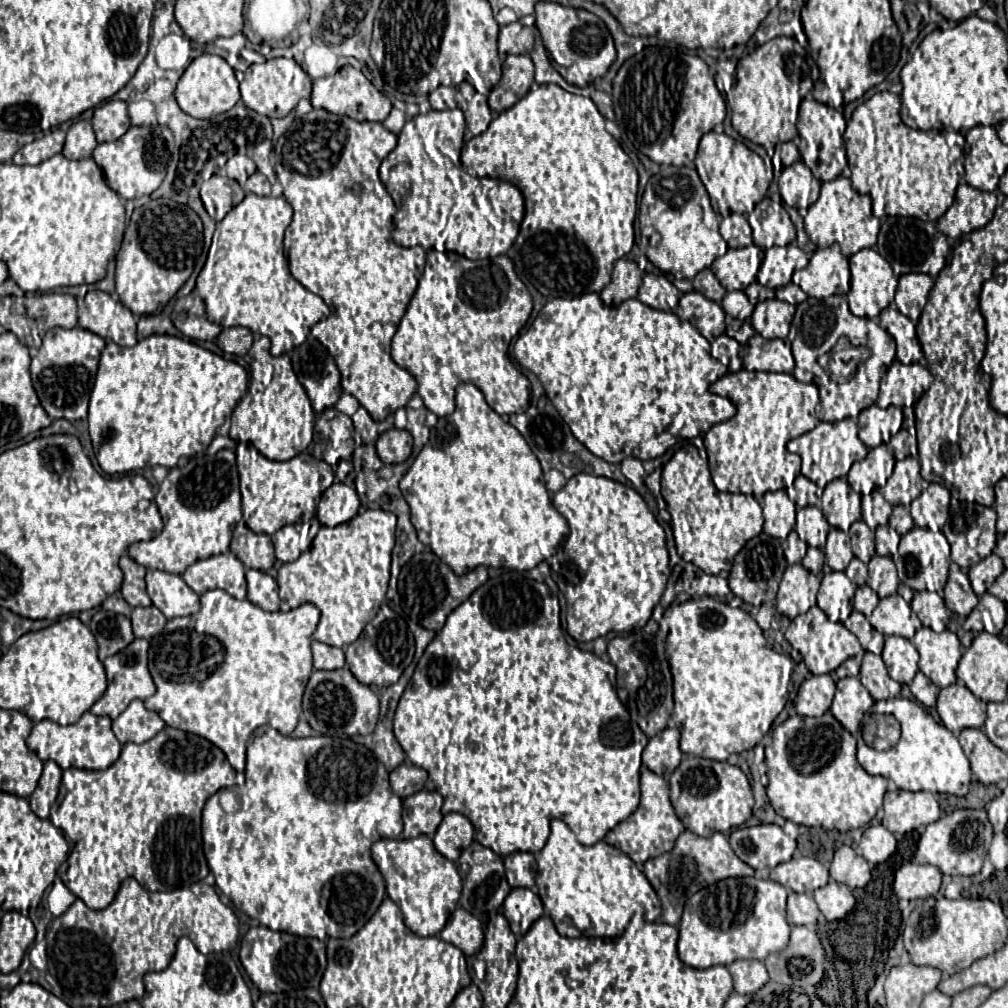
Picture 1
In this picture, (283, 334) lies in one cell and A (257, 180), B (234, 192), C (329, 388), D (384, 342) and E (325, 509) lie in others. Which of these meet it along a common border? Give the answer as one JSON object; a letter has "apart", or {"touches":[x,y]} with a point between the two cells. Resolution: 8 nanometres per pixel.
{"A":{"touches":[259,195]},"B":{"touches":[232,209]},"C":{"touches":[300,344]},"D":{"touches":[290,270]},"E":"apart"}

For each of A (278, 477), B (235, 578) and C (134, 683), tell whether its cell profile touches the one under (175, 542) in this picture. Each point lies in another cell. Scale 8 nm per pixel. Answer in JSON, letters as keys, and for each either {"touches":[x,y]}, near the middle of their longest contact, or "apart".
{"A":{"touches":[239,484]},"B":{"touches":[203,559]},"C":"apart"}

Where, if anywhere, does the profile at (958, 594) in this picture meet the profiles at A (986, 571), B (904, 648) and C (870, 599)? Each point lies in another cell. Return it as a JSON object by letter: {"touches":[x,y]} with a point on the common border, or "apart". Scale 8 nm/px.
{"A":{"touches":[971,585]},"B":"apart","C":"apart"}

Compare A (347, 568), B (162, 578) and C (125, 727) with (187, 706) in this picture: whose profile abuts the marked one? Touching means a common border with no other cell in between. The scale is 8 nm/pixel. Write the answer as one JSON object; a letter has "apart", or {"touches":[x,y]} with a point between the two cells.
{"A":{"touches":[307,603]},"B":{"touches":[199,607]},"C":{"touches":[156,713]}}

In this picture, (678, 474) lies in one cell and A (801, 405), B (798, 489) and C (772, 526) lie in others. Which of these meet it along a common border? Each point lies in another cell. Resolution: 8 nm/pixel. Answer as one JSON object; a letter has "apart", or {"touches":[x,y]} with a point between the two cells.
{"A":{"touches":[732,492]},"B":"apart","C":{"touches":[762,515]}}

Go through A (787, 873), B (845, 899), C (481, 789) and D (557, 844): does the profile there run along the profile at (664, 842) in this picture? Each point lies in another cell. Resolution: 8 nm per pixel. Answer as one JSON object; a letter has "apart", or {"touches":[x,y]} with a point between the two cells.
{"A":"apart","B":"apart","C":{"touches":[633,811]},"D":{"touches":[622,851]}}

